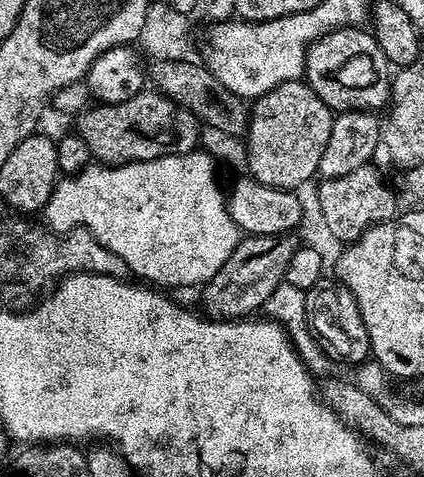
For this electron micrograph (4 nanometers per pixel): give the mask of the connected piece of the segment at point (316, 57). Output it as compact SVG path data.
M362 27L342 28L325 34L307 47L305 81L336 113L386 109L391 94L389 65L374 35Z

